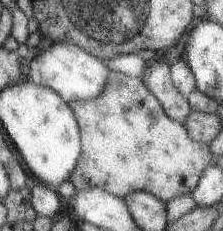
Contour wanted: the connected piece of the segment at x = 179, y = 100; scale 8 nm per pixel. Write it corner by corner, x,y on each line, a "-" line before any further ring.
156,58
147,63
147,73
142,81
147,89
161,102
163,109
175,121
184,122
192,109
187,96
177,91
171,79
170,67
163,58

